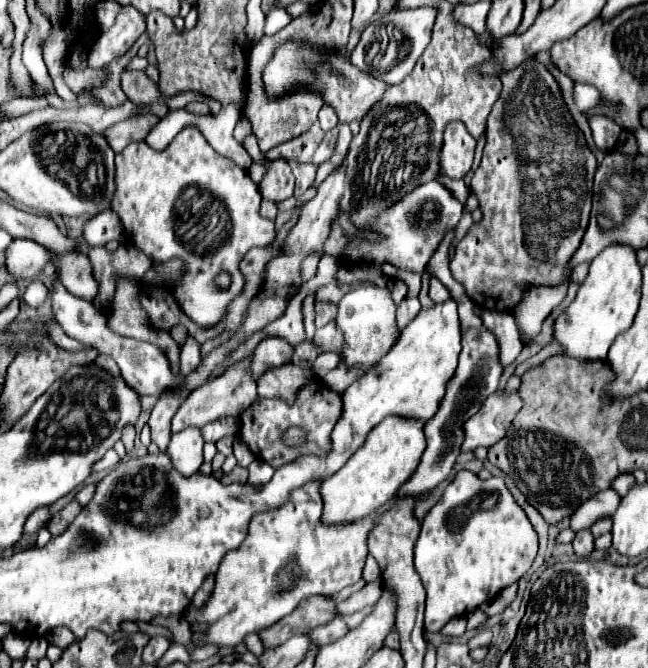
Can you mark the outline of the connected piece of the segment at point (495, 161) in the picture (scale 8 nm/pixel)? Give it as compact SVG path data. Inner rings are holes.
M524 63L512 71L506 71L504 75L500 75L504 89L502 95L498 97L498 101L494 103L490 115L488 115L488 127L486 127L486 147L484 147L484 155L480 161L480 167L474 171L472 181L470 181L470 189L472 193L478 197L480 203L480 211L482 211L482 219L478 223L474 223L470 227L470 231L466 233L466 237L456 245L456 253L450 261L450 271L454 275L454 279L458 283L464 285L466 293L470 295L470 299L482 307L482 309L490 309L490 311L510 311L518 301L520 295L524 291L524 287L528 283L534 285L558 285L562 281L562 275L566 273L568 261L572 257L572 253L578 249L582 235L586 231L588 225L588 215L590 215L590 207L592 207L592 179L596 173L596 157L594 153L588 149L584 133L576 127L572 115L568 113L564 101L562 101L562 93L558 89L558 83L554 81L554 77L544 69L544 67L534 67L532 63Z

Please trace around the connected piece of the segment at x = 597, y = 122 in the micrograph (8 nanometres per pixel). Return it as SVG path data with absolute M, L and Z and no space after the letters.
M596 115L594 119L590 119L590 129L594 133L596 147L604 151L610 151L610 147L616 145L620 135L620 127L612 119L606 119L604 115Z

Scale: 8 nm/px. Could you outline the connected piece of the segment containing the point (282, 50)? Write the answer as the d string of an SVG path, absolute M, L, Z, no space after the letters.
M286 43L276 49L274 59L264 69L264 85L266 93L272 97L280 97L290 93L298 85L316 87L324 95L324 103L330 103L340 119L340 123L352 123L364 119L364 115L380 101L380 95L388 89L388 83L380 83L376 77L352 67L342 55L338 53L316 53L306 45Z

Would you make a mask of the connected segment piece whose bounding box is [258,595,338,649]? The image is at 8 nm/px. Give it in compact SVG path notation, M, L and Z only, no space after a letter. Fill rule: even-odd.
M316 595L316 597L304 599L296 607L296 611L292 611L292 615L286 615L284 619L280 619L272 627L260 631L258 635L264 643L264 647L272 649L272 647L278 647L280 643L288 641L292 635L308 633L314 627L324 625L336 617L338 617L336 601L332 601L326 595Z

